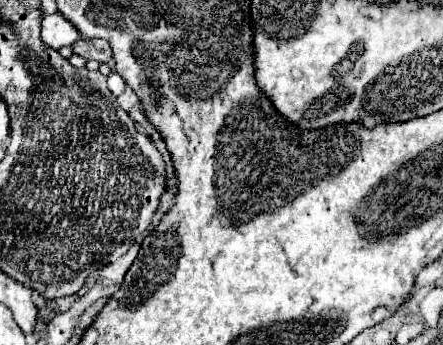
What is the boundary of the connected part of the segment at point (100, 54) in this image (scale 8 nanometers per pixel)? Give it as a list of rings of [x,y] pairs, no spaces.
[[[79,40],[73,44],[73,52],[97,62],[109,62],[111,60],[111,46],[105,40]]]

